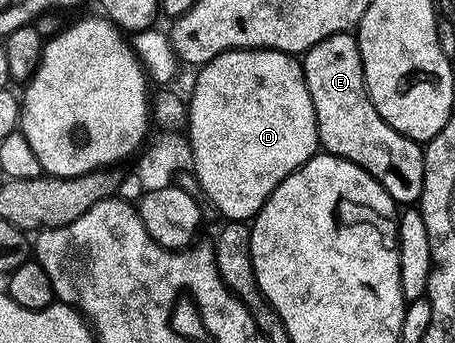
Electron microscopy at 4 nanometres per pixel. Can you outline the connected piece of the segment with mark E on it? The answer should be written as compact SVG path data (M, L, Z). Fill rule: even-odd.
M352 33L336 34L334 38L328 38L326 42L319 43L315 49L304 55L303 69L315 104L320 145L336 158L346 158L349 162L363 167L381 185L386 195L390 194L395 201L402 202L402 207L416 207L425 194L426 151L416 142L405 138L395 128L389 127L373 106L366 86L358 39Z

